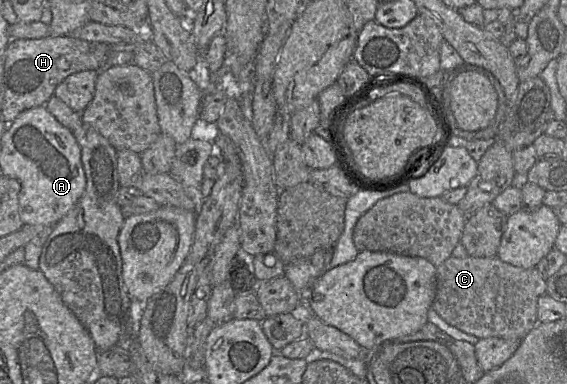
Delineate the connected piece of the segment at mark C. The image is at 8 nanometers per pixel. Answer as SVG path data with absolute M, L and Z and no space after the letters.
M451 256L436 267L436 294L432 309L449 325L477 337L522 340L538 323L538 299L546 294L546 280L536 267L521 268L494 257Z

